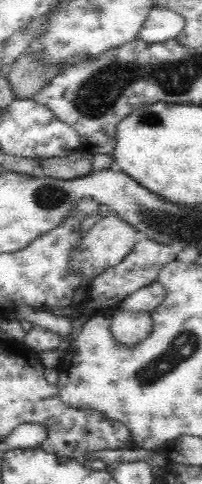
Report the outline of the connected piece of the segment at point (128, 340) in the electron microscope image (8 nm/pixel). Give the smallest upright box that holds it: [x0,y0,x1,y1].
[109,312,152,348]

